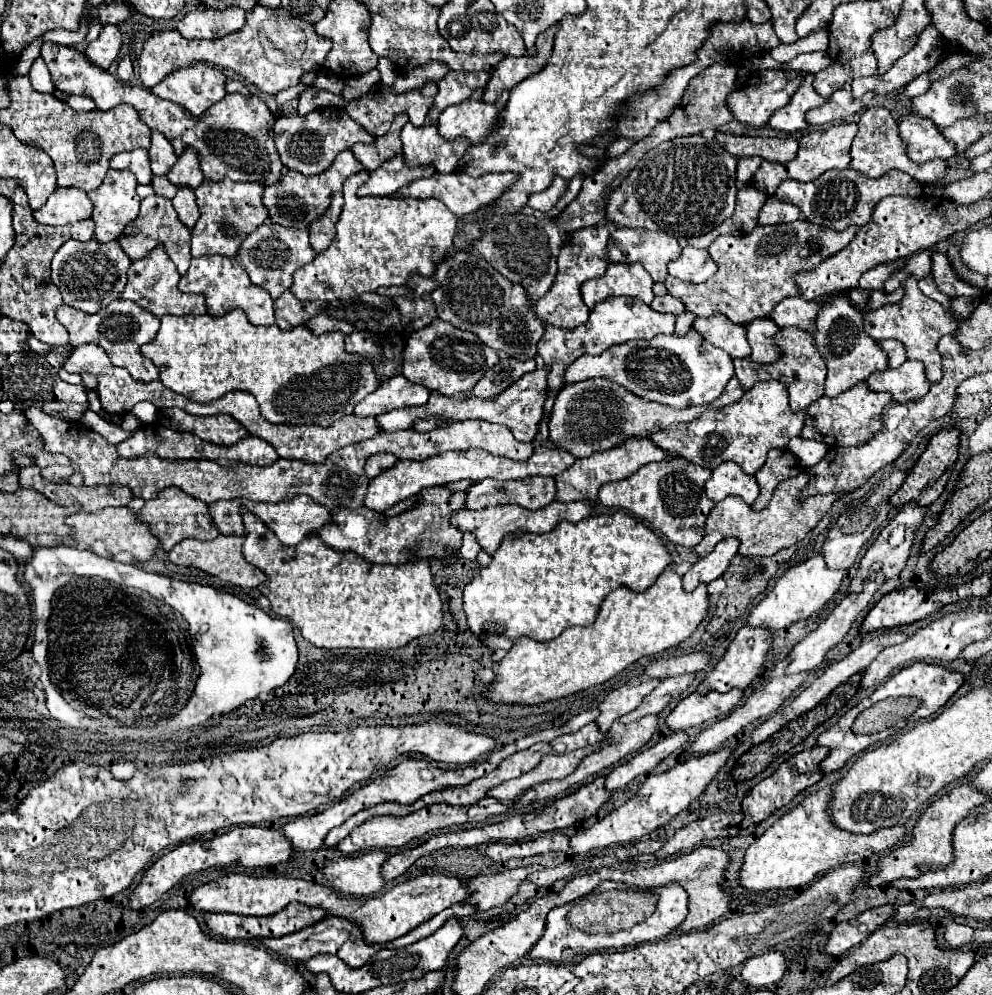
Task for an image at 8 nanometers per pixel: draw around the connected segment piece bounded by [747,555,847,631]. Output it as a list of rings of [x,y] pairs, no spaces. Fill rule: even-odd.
[[[815,555],[795,567],[791,567],[783,577],[777,579],[775,587],[767,591],[767,595],[749,611],[747,623],[751,627],[765,627],[767,631],[779,631],[795,621],[807,619],[813,613],[819,613],[825,603],[837,593],[841,579],[847,575],[847,571],[833,571],[827,569],[821,555]]]

